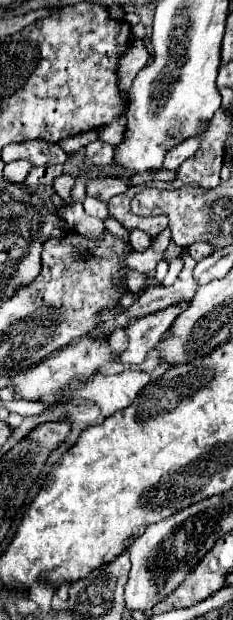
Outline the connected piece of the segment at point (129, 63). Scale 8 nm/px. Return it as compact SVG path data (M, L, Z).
M135 40L131 44L131 48L125 52L125 56L121 58L119 64L119 80L121 80L121 90L129 92L133 76L147 66L147 62L151 60L151 52L147 50L143 40Z

